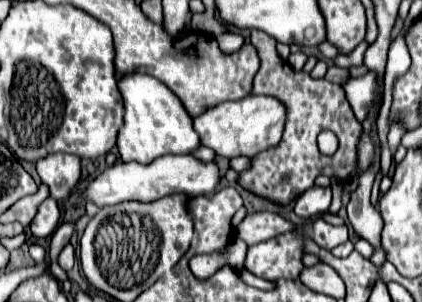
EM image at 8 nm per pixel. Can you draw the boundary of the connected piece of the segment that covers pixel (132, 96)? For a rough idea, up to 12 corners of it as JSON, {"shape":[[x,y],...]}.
{"shape":[[117,77],[121,161],[199,147],[193,119],[159,79]]}

